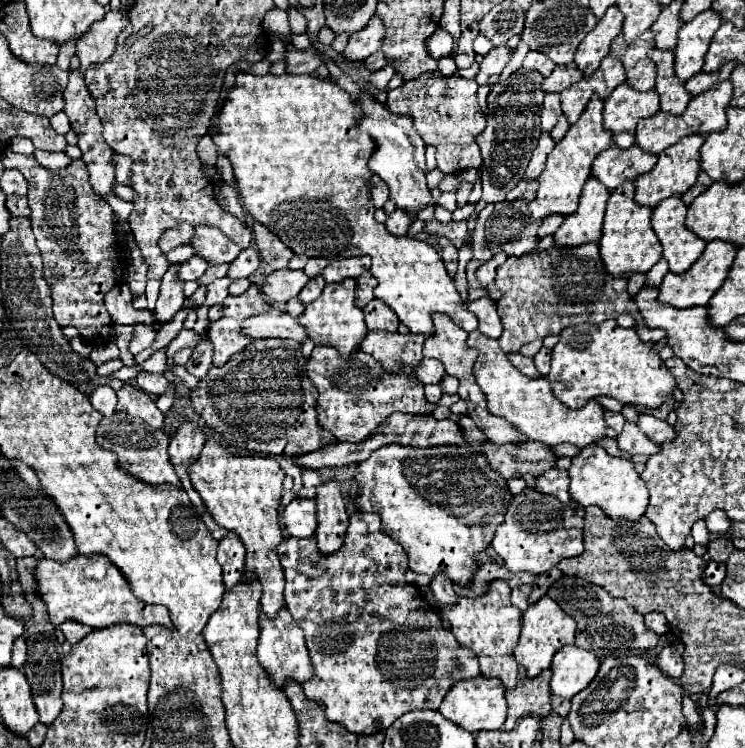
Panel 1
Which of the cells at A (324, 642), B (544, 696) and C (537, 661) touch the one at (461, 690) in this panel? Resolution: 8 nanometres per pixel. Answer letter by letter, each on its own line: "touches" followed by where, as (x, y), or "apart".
A: touches (453, 686)
B: touches (506, 711)
C: apart

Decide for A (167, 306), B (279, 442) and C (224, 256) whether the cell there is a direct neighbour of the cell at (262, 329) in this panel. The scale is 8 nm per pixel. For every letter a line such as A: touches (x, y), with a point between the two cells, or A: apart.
A: apart
B: touches (290, 339)
C: apart

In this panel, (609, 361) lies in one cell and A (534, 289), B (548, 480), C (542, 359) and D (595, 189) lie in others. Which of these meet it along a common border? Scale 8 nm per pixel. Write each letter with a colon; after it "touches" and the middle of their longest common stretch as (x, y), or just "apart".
A: touches (587, 323)
B: apart
C: touches (550, 363)
D: apart

